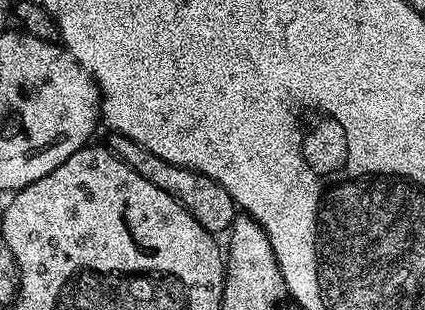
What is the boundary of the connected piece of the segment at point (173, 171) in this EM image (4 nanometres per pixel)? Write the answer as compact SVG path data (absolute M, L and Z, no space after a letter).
M114 134L111 139L108 146L114 151L115 156L124 160L124 164L128 164L128 168L140 172L140 176L144 176L144 180L156 184L156 188L160 188L160 192L168 192L168 196L175 198L209 234L222 236L229 231L236 217L236 207L232 196L228 196L228 192L224 192L224 188L216 180L212 180L200 172L192 172L188 168L168 164L168 160L160 160L160 156L148 152L148 148L140 148L140 144L128 140L123 134Z

